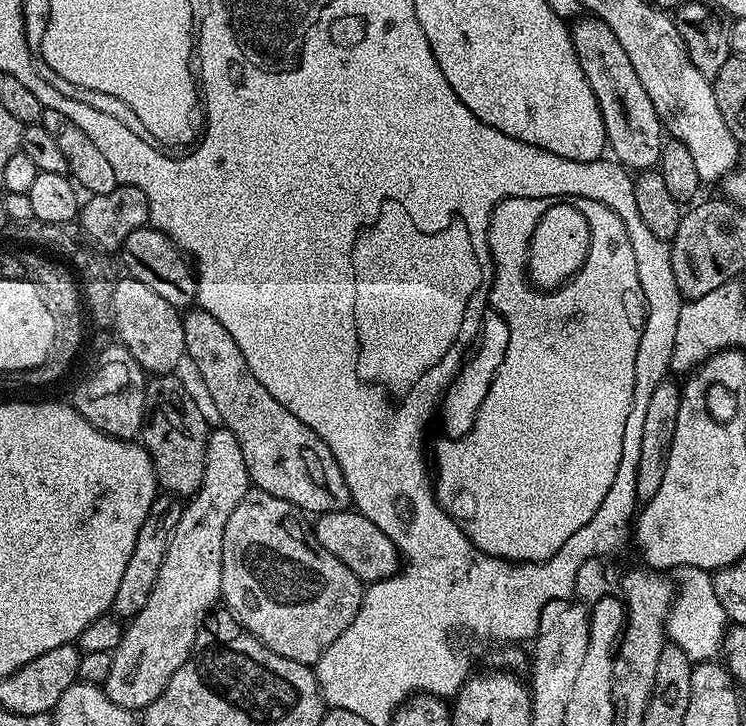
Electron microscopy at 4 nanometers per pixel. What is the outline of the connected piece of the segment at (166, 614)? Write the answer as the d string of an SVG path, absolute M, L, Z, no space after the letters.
M213 427L208 433L206 474L202 474L202 486L184 504L184 515L180 517L170 538L162 570L158 570L158 582L154 582L154 590L150 598L146 598L146 606L142 606L142 610L127 621L118 646L112 653L110 678L106 678L102 687L112 702L118 702L118 706L133 710L148 708L150 702L154 702L154 698L158 698L158 694L166 690L170 678L178 674L178 666L188 660L188 655L196 644L196 635L221 599L222 534L226 530L226 522L230 514L234 514L234 506L238 506L238 502L242 502L249 491L248 467L246 458L242 458L242 446L238 446L238 438L234 438L228 428Z

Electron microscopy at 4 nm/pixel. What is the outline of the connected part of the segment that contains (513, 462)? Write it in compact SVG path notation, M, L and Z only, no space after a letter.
M511 196L505 200L499 200L496 204L496 209L492 211L490 226L488 227L488 249L492 255L494 271L492 274L492 283L488 290L488 302L491 311L500 313L501 318L506 322L506 326L509 327L509 346L506 348L501 368L497 370L496 376L493 378L493 384L489 388L489 393L482 399L481 408L477 412L477 420L474 422L473 428L461 440L441 439L441 444L436 448L436 468L434 464L434 491L436 500L441 508L459 524L461 530L464 531L464 535L471 540L472 547L481 548L487 556L496 556L500 560L507 560L517 564L538 564L540 561L548 560L554 554L558 554L558 550L562 550L562 546L566 546L566 541L572 535L578 534L578 530L582 530L599 517L596 515L599 514L600 507L603 506L604 500L607 501L609 499L610 486L614 486L614 478L618 474L618 462L622 462L622 438L626 431L626 418L630 418L630 410L634 402L634 358L638 358L638 342L642 338L642 330L644 329L644 295L642 294L642 286L638 282L638 266L634 262L634 246L630 246L630 234L626 234L626 226L622 222L622 218L618 218L618 214L614 214L614 210L610 210L610 206L606 206L602 202L594 202L590 198L582 198L581 196L575 197L574 200L574 205L585 216L589 230L592 231L590 234L589 253L586 254L586 260L580 271L559 290L541 291L534 287L528 277L528 251L530 250L531 236L534 234L535 227L542 216L546 214L549 205L549 198L518 198L517 196Z

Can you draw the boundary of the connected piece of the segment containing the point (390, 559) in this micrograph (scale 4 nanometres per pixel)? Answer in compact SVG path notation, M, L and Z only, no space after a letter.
M345 510L342 512L322 512L315 517L314 531L318 542L322 542L325 550L330 550L346 570L350 570L365 585L377 584L379 580L390 578L402 567L402 557L399 550L360 512Z

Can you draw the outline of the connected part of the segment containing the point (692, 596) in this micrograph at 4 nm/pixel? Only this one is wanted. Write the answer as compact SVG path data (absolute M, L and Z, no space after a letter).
M682 568L678 576L678 595L666 621L667 639L694 662L716 660L721 655L730 621L722 610L722 602L718 602L718 594L714 594L712 576L702 568Z

